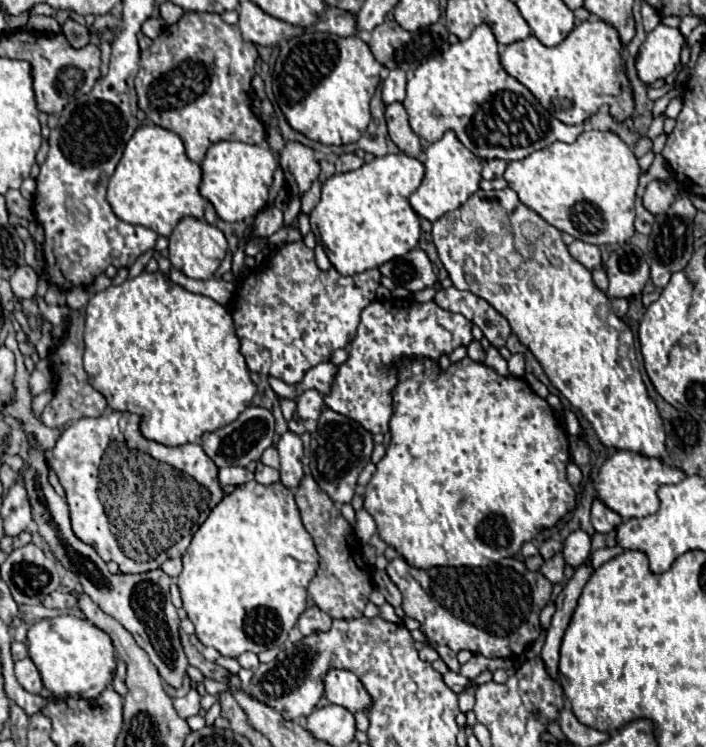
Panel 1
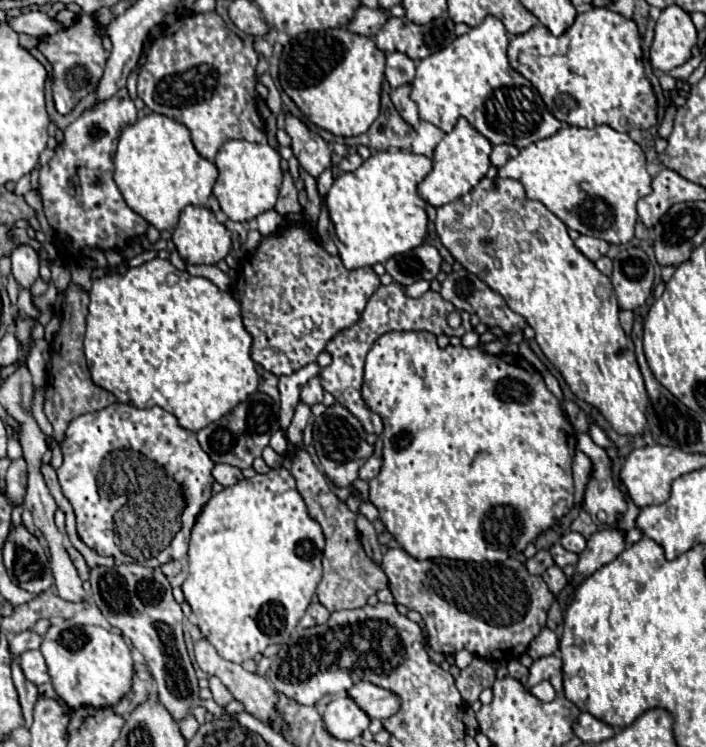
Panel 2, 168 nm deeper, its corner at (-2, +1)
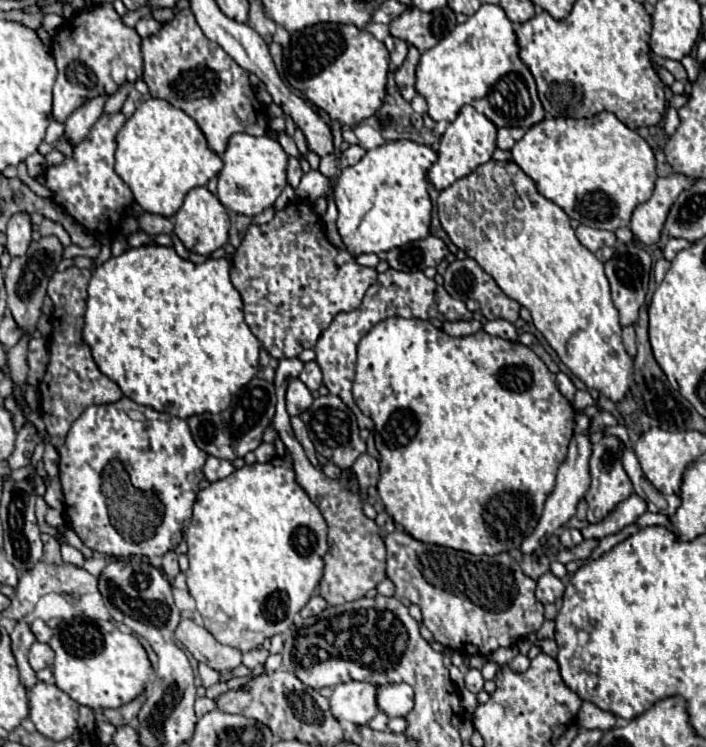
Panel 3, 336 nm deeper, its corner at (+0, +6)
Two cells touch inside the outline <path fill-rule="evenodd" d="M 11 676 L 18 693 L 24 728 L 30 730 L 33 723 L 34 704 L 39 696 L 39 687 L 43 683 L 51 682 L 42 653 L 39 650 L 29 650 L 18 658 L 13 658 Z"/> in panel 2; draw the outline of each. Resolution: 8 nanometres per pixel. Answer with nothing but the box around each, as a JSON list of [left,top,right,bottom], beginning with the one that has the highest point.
[[17,650,51,688],[11,658,39,730]]

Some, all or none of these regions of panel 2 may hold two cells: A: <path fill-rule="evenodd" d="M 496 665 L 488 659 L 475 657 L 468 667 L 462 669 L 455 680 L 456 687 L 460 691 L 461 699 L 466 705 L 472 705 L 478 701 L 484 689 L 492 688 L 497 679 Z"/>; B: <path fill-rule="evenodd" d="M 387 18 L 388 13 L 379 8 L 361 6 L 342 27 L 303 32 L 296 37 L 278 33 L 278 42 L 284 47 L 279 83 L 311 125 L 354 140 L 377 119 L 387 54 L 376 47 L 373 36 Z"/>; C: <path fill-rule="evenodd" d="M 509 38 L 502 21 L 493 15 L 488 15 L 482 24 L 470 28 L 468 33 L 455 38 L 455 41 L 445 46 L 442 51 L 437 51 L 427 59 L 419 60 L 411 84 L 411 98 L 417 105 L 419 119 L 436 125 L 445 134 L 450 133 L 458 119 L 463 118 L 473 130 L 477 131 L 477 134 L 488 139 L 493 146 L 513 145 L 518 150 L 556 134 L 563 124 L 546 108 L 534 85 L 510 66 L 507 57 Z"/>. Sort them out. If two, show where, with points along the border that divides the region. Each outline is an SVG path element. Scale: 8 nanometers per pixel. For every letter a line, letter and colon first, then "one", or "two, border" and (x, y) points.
A: one
B: two, border (344, 26), (353, 33), (363, 34), (372, 38)
C: one

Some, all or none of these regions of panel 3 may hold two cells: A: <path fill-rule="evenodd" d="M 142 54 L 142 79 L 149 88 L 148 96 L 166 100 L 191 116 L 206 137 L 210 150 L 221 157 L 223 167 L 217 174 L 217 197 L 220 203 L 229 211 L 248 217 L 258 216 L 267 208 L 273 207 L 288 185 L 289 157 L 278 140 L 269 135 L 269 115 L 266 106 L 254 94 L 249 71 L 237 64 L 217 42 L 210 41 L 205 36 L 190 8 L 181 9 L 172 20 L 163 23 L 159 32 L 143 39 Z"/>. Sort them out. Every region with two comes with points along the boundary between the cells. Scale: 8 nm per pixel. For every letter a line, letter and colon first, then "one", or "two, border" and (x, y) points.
A: two, border (268, 133), (258, 136), (245, 132), (234, 133), (228, 139), (225, 150), (220, 156)

